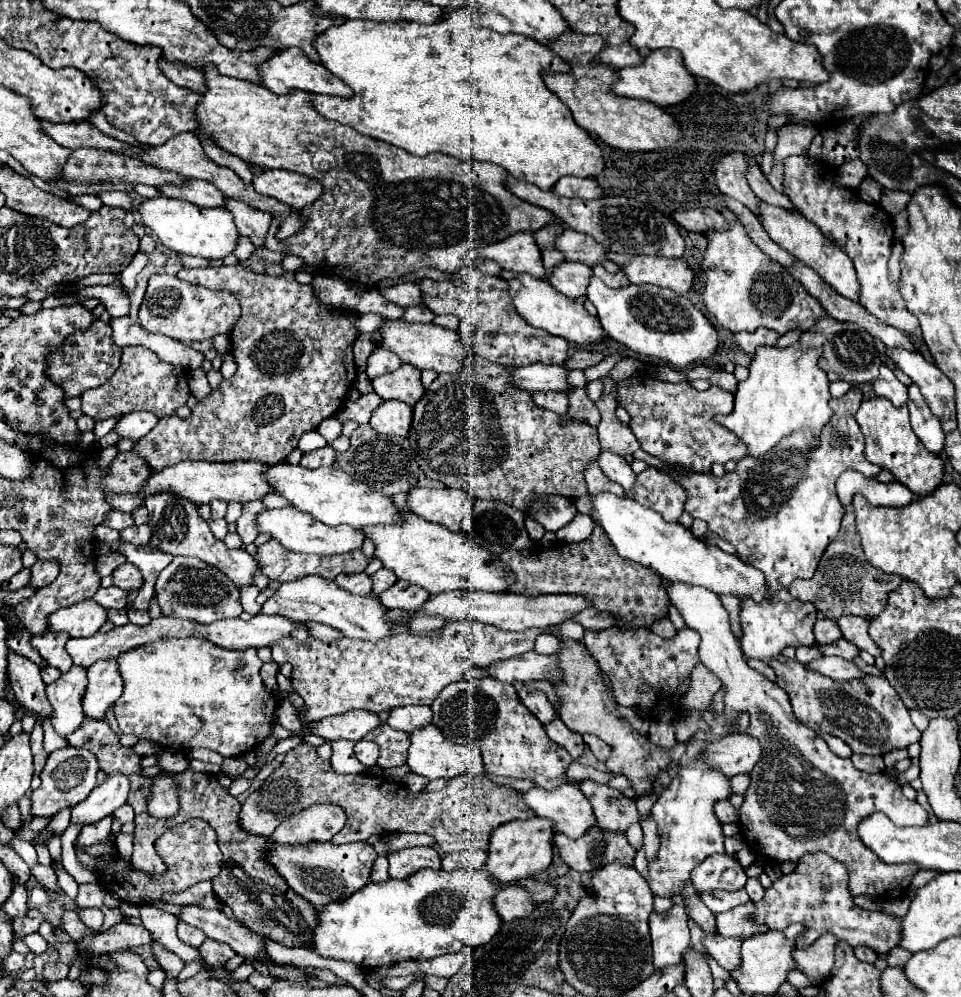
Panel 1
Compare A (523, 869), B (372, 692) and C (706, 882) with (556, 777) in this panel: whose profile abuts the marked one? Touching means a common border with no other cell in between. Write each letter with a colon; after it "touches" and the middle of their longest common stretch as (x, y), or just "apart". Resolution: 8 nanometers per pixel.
A: apart
B: touches (444, 687)
C: apart

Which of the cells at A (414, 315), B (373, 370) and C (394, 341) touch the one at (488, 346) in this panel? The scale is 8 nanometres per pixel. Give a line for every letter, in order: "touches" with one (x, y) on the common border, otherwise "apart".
A: touches (429, 308)
B: apart
C: touches (464, 343)

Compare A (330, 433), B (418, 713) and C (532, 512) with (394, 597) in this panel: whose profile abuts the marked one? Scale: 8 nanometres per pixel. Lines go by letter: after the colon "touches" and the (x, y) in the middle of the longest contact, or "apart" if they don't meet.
A: apart
B: apart
C: apart

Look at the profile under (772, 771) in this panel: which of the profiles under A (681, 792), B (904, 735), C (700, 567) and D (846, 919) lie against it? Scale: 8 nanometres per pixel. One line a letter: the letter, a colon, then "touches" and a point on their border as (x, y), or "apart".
A: touches (737, 712)
B: touches (793, 710)
C: touches (696, 585)
D: touches (835, 859)

